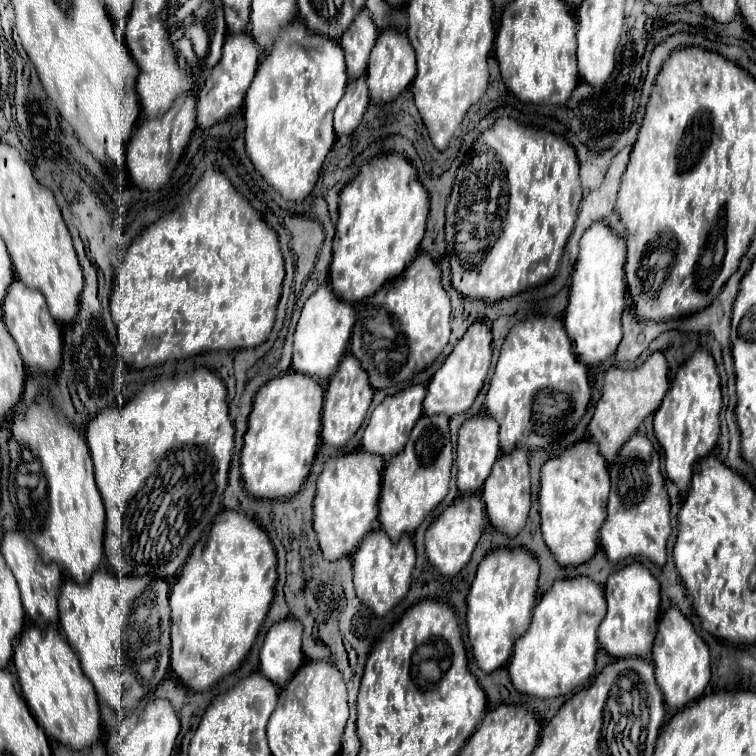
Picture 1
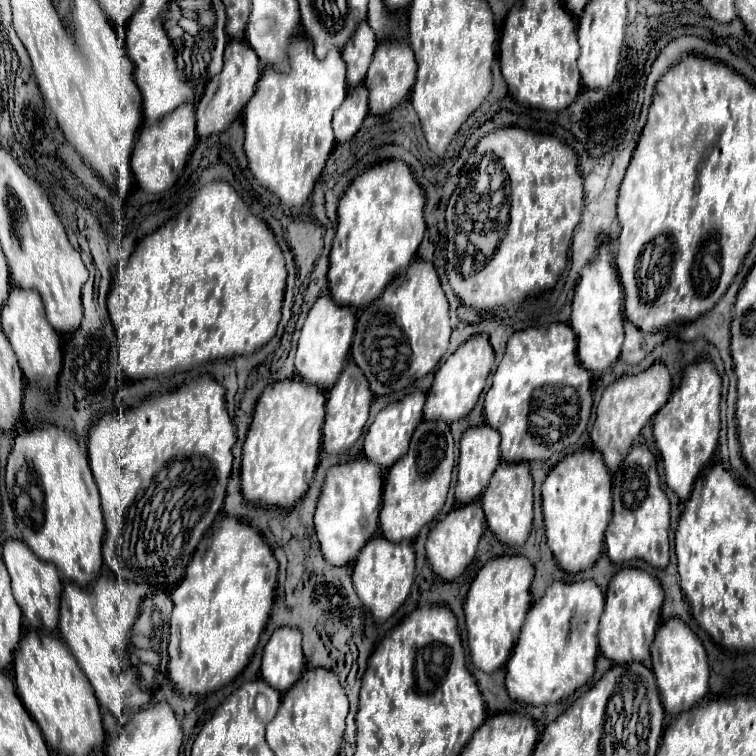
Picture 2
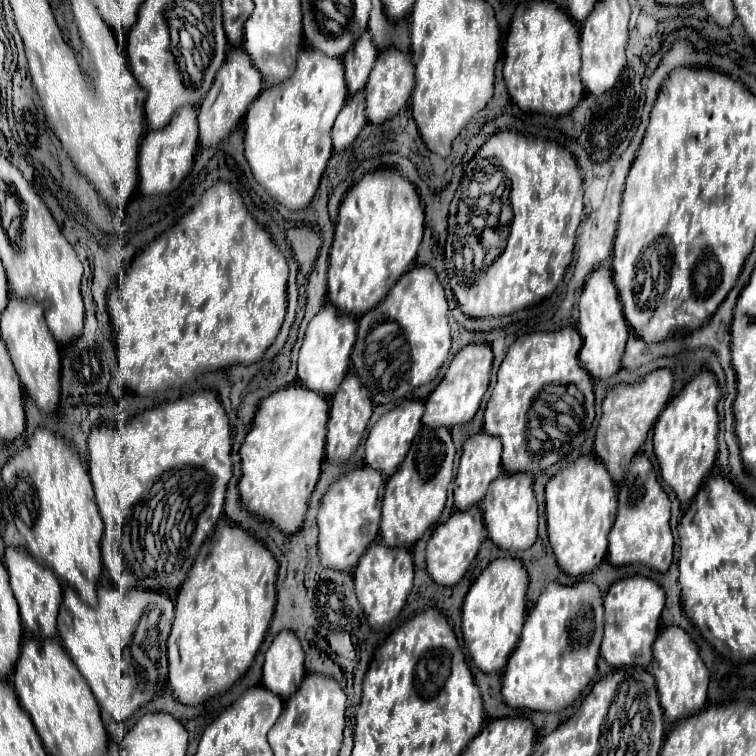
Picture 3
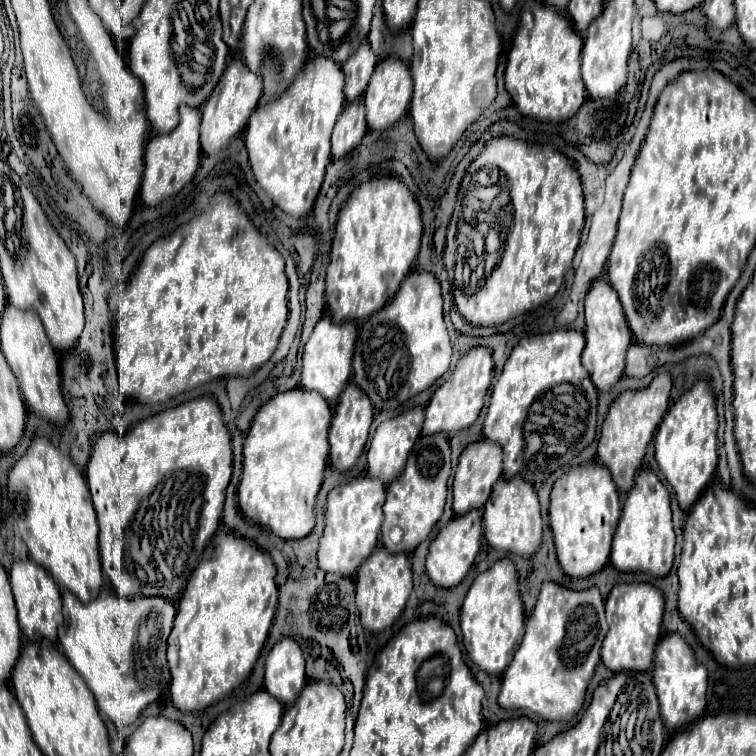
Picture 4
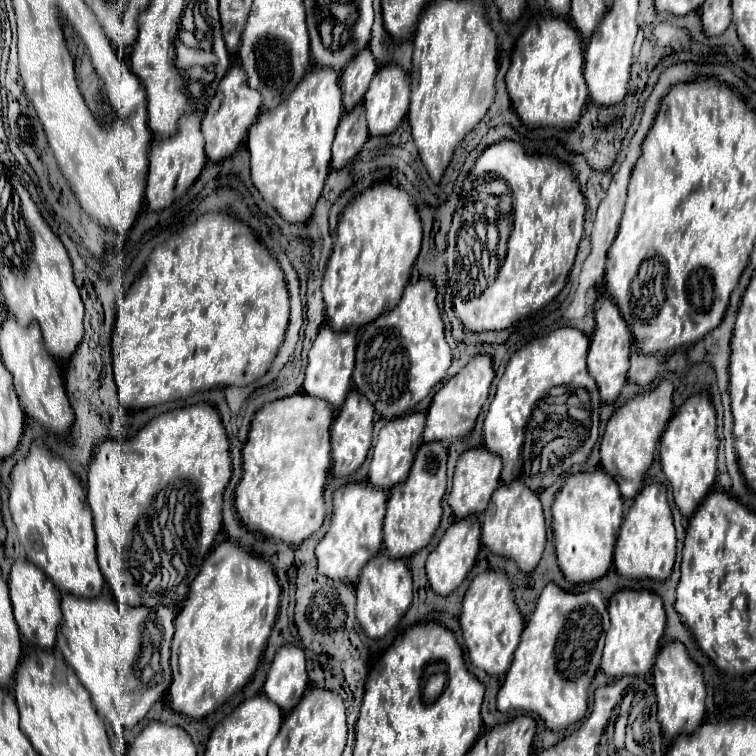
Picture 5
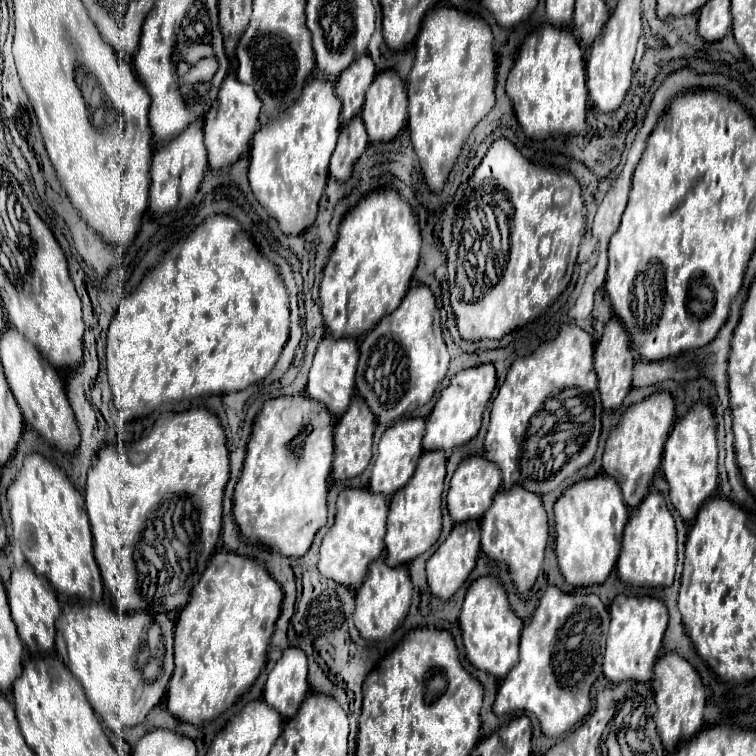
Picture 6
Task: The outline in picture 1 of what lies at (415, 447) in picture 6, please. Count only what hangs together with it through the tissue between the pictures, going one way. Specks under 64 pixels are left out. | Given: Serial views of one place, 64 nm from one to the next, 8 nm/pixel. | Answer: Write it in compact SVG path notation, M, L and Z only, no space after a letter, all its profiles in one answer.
M412 384L392 396L386 396L372 412L366 428L364 428L364 436L362 436L362 448L372 452L372 454L380 454L382 458L390 458L396 452L400 452L400 448L404 448L404 444L408 442L410 430L416 424L416 420L422 414L422 400L426 396L426 386L424 384Z

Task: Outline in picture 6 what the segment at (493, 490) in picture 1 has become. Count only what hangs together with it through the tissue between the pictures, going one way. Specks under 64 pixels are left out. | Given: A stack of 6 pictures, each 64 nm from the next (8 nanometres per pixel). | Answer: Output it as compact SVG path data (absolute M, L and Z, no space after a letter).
M514 484L510 490L500 490L494 496L492 506L482 516L482 552L498 562L506 562L516 590L526 596L532 588L544 560L544 550L548 544L548 518L542 506L540 496L528 492L520 484Z

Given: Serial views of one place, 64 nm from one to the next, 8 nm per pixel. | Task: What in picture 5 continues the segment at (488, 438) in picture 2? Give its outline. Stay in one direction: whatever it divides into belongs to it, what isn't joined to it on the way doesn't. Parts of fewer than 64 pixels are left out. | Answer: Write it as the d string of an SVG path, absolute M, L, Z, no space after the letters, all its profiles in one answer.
M486 446L470 448L458 458L458 464L456 464L456 470L454 470L454 478L452 478L452 492L448 496L448 504L450 504L450 508L454 512L454 518L464 518L468 514L484 512L484 508L490 502L492 492L498 486L500 470L502 470L500 456L490 452L490 450L486 450Z

